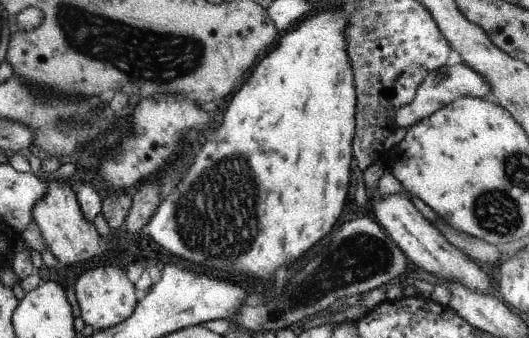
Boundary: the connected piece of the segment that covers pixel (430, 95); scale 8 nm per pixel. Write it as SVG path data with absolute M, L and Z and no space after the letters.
M464 63L456 64L456 66L447 66L433 71L421 84L416 92L415 100L406 107L400 108L396 112L395 124L397 128L410 128L414 123L420 123L423 119L429 118L434 112L453 106L456 100L463 97L484 98L491 92L491 84L472 68Z

